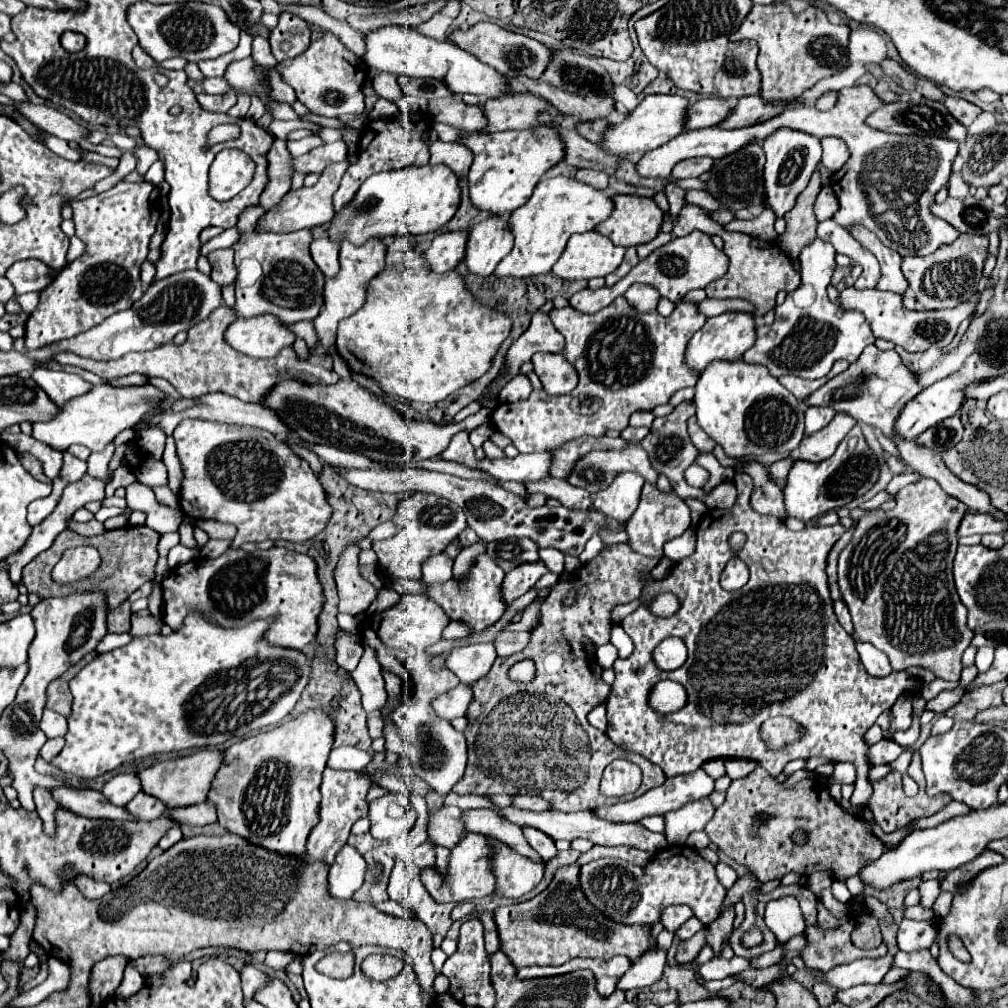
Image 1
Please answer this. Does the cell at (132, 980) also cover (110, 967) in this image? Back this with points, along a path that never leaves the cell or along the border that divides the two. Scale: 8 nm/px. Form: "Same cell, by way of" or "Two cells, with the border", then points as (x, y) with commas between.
Two cells, with the border (116, 998), (115, 992), (117, 988), (119, 988), (119, 985), (123, 980), (124, 971), (126, 966), (128, 965)

